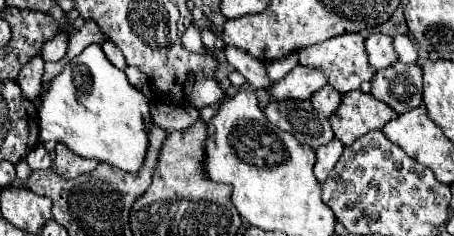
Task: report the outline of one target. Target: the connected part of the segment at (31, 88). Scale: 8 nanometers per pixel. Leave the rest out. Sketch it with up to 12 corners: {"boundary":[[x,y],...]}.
{"boundary":[[30,59],[18,83],[30,101],[42,91],[44,61]]}

